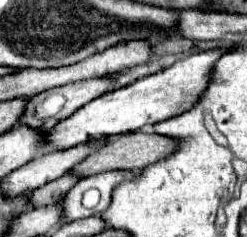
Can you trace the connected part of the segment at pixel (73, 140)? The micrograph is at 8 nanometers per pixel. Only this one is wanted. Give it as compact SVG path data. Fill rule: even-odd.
M215 48L215 50L205 50L205 52L195 52L185 58L179 58L175 64L169 68L145 76L137 82L131 82L129 86L117 88L113 92L107 92L87 106L79 108L75 114L71 114L67 120L59 122L47 132L47 148L49 150L65 150L67 146L77 146L81 142L89 140L99 140L105 136L115 136L115 134L125 134L125 132L135 132L147 124L157 124L161 120L179 116L181 112L191 110L195 106L203 92L209 86L211 80L211 70L215 68L215 62L229 52L231 48Z

